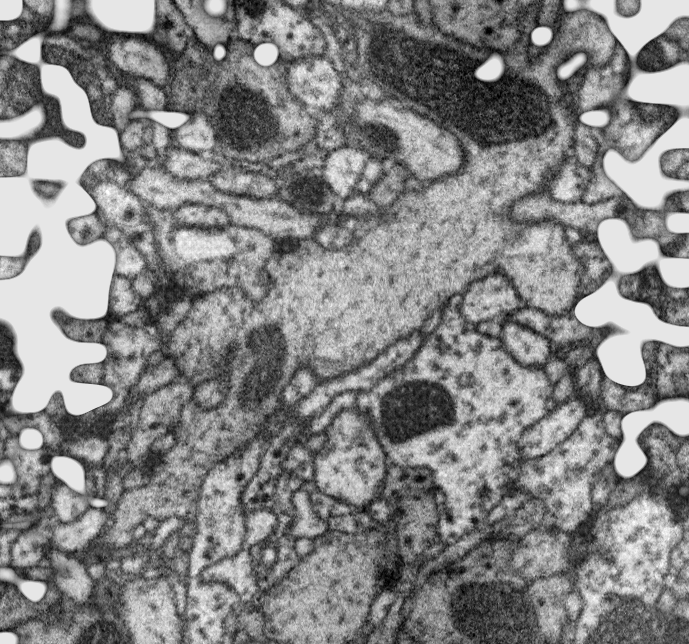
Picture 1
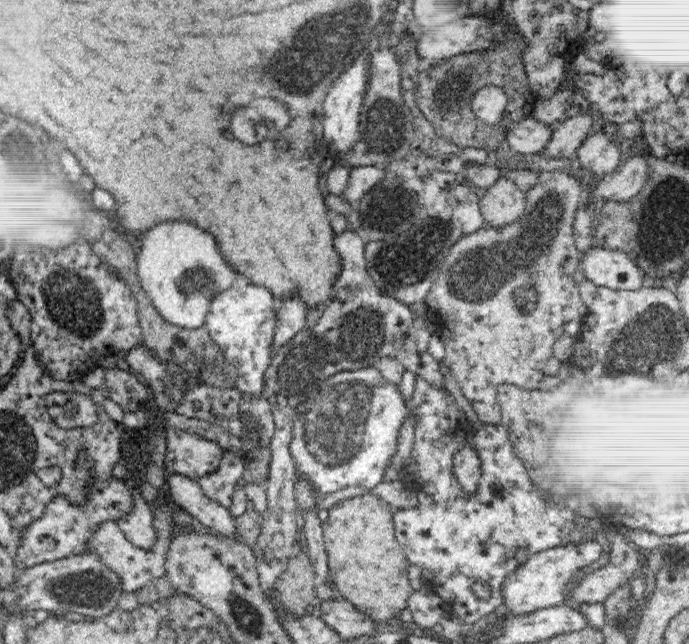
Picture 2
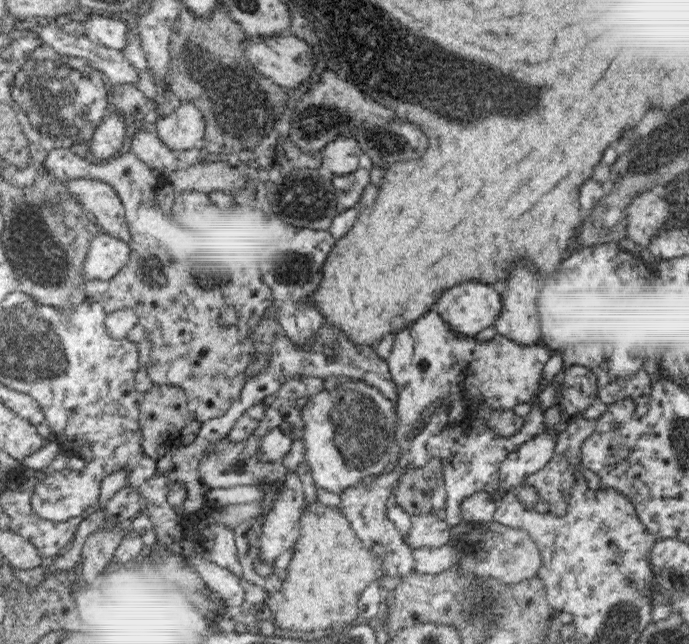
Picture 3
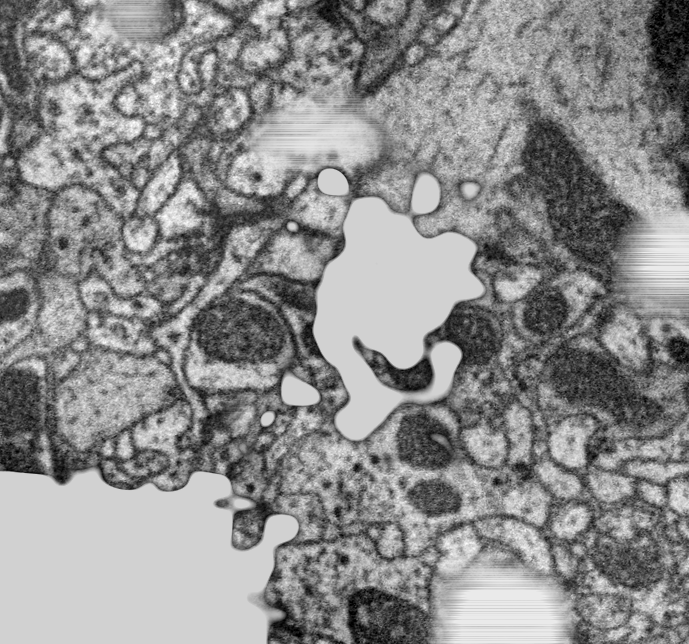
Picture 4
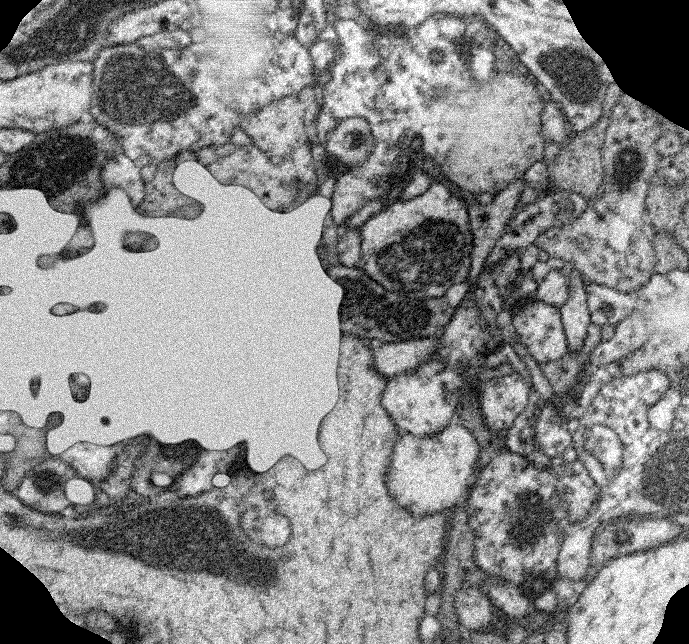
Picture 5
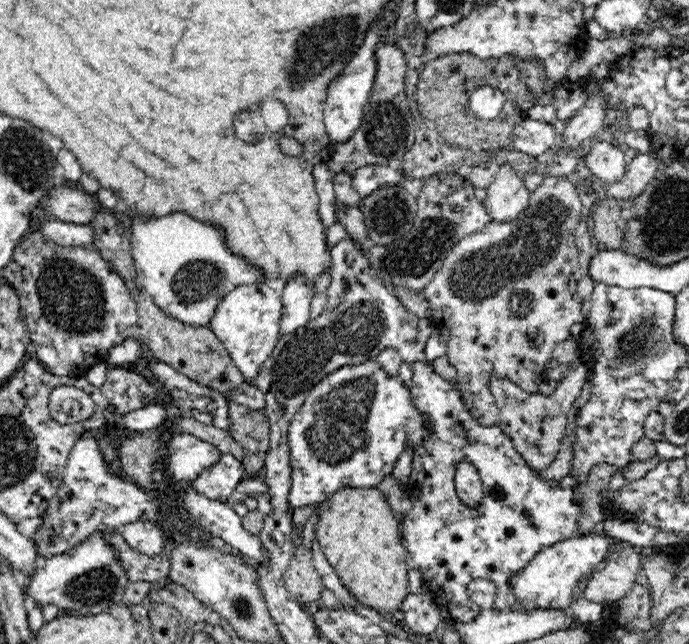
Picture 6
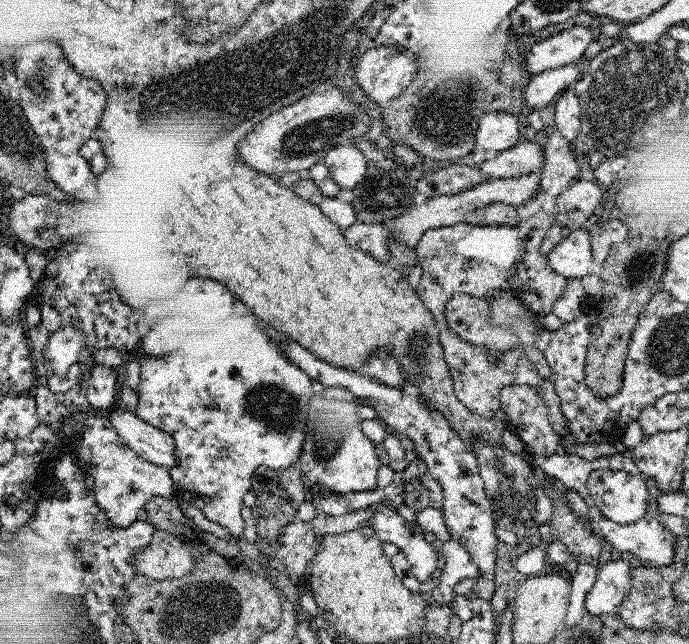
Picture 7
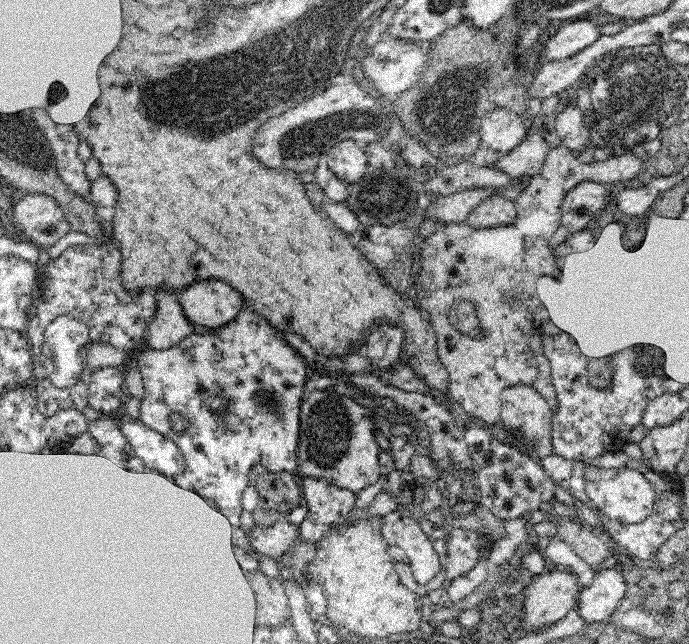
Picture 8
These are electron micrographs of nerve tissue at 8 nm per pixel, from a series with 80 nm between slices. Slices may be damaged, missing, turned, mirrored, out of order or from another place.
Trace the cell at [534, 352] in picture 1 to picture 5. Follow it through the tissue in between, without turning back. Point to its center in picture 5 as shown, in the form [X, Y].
[430, 474]

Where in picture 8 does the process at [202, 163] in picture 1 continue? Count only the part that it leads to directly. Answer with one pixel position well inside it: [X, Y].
[525, 161]

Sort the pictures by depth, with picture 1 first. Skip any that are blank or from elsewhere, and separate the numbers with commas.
1, 7, 8, 3, 4, 5, 2, 6

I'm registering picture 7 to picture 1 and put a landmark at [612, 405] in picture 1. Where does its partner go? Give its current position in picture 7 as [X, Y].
[76, 405]

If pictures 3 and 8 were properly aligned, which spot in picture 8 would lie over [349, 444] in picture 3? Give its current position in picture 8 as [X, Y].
[339, 444]

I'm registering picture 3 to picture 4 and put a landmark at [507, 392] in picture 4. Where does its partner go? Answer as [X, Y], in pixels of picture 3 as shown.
[240, 179]

